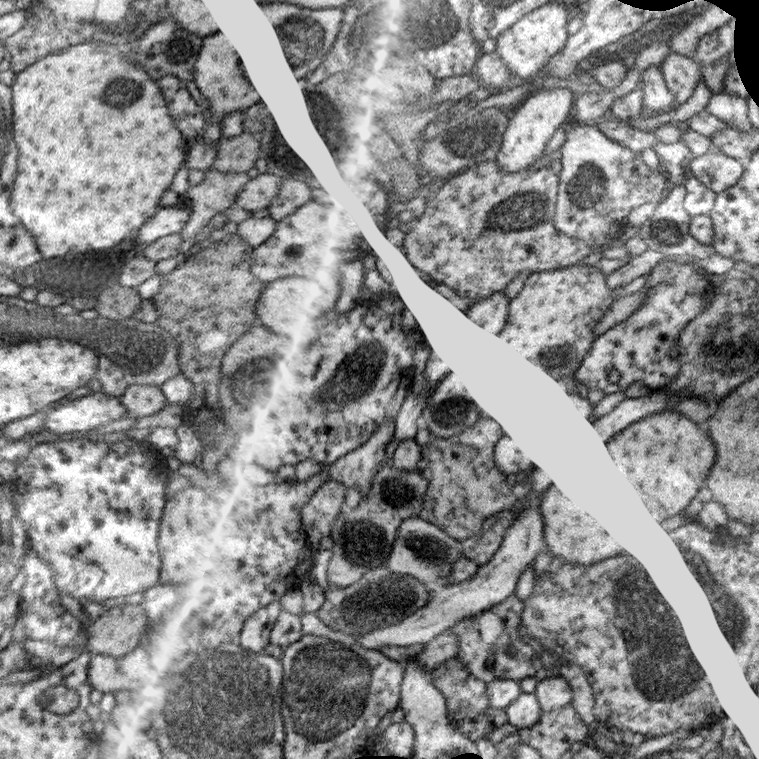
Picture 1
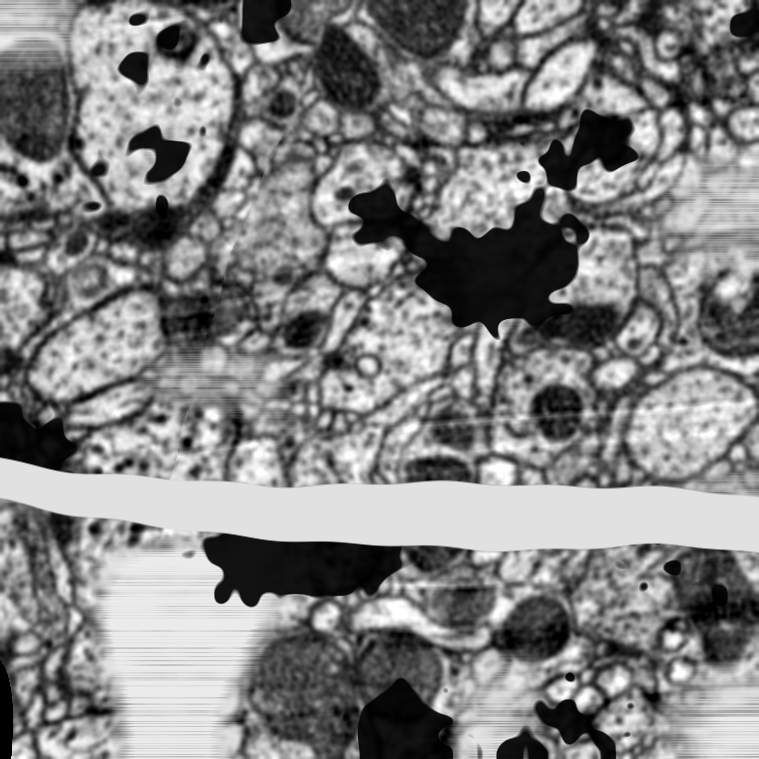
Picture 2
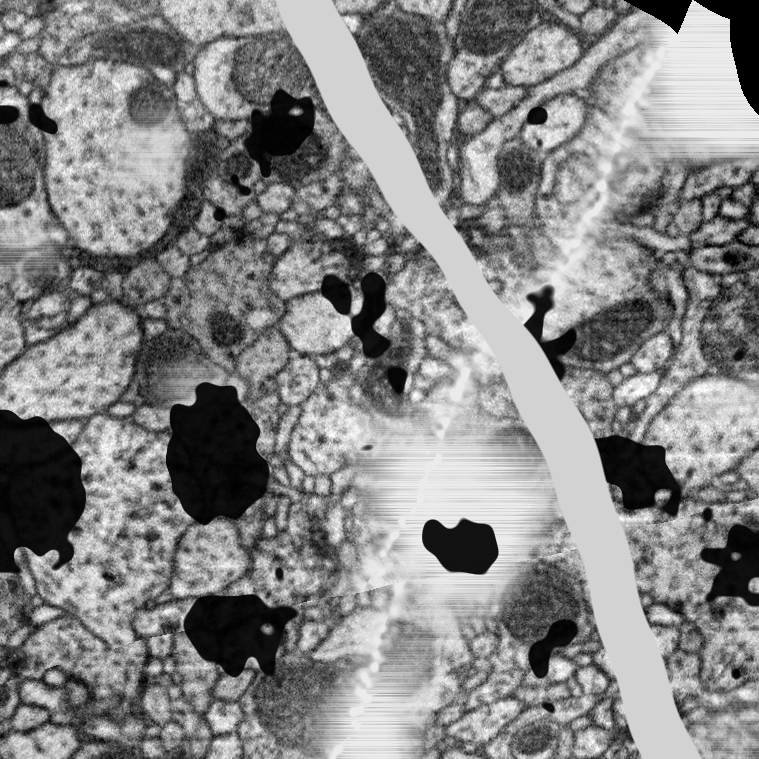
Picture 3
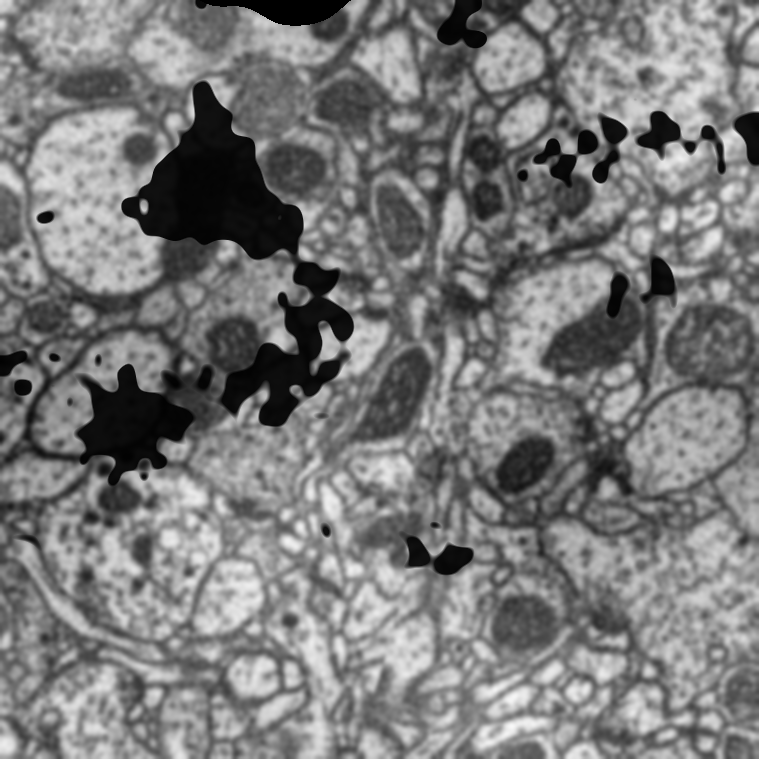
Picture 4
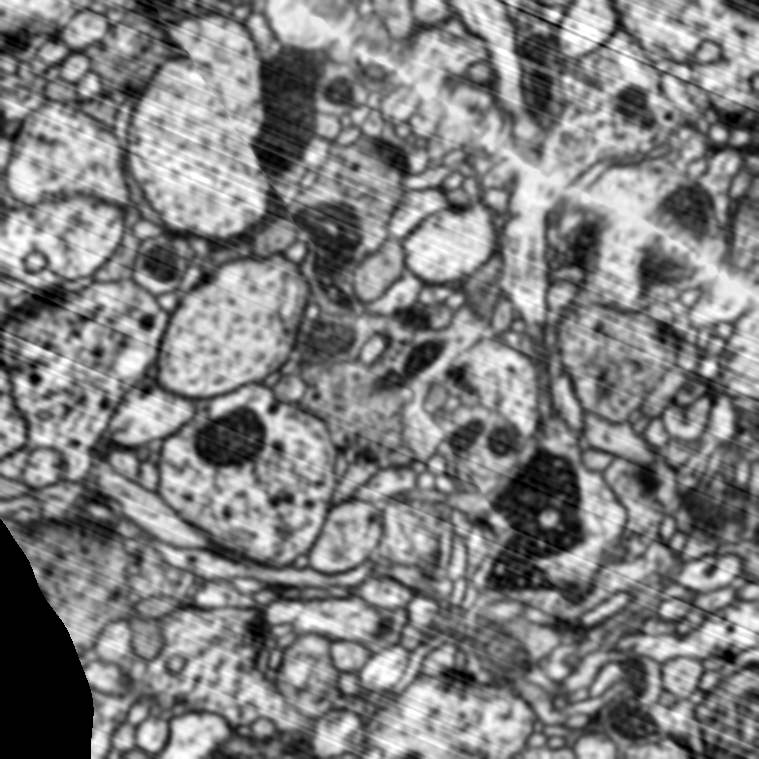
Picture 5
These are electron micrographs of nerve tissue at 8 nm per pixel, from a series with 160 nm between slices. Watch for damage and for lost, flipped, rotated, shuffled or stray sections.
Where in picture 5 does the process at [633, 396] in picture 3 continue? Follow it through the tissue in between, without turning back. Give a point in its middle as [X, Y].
[728, 299]

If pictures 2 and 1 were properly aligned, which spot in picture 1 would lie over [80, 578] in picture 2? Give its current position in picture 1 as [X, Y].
[34, 539]

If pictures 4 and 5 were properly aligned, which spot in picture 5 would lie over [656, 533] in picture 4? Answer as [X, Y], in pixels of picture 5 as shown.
[744, 452]

